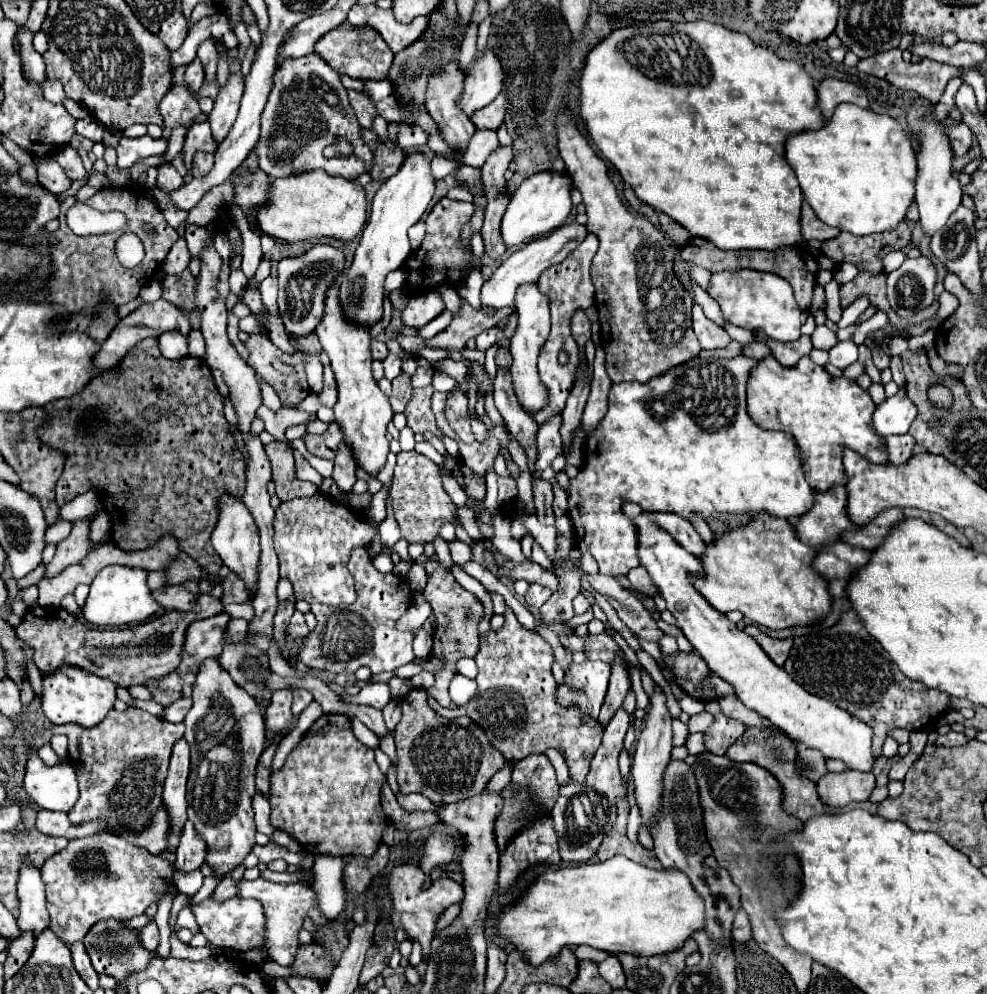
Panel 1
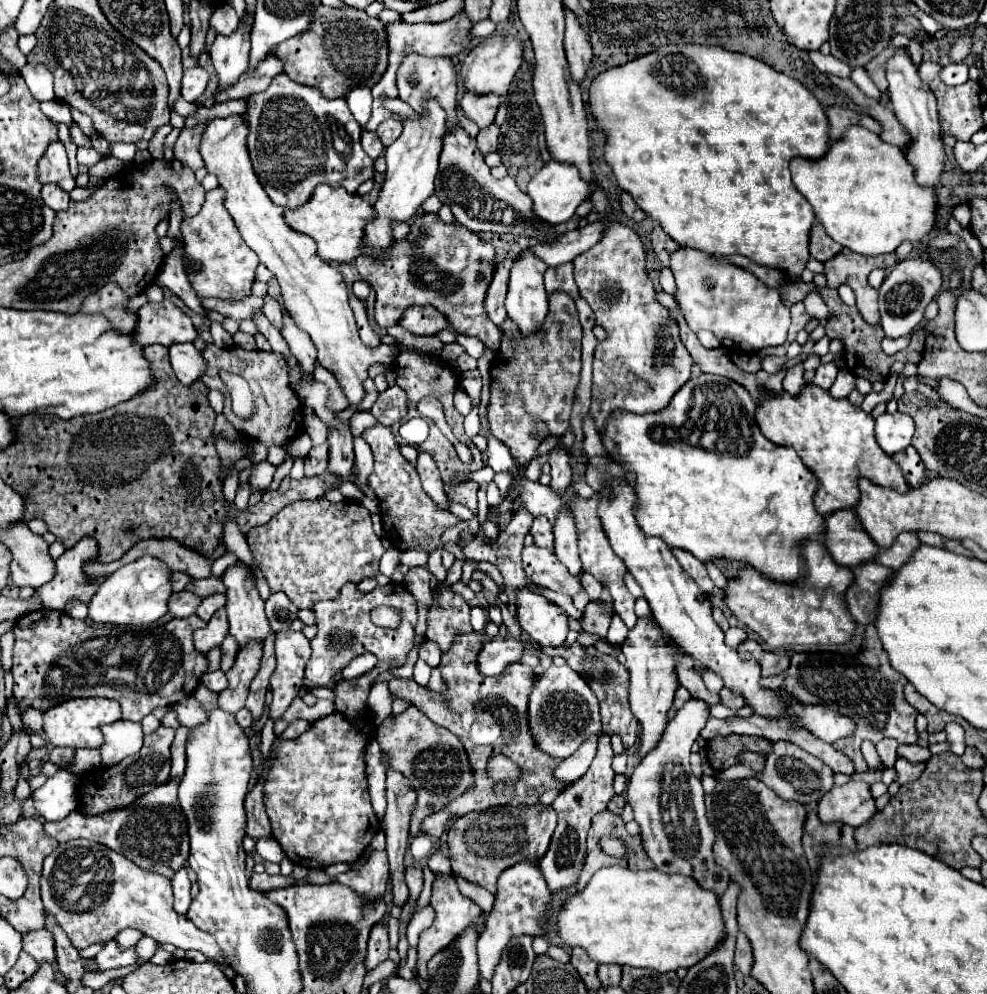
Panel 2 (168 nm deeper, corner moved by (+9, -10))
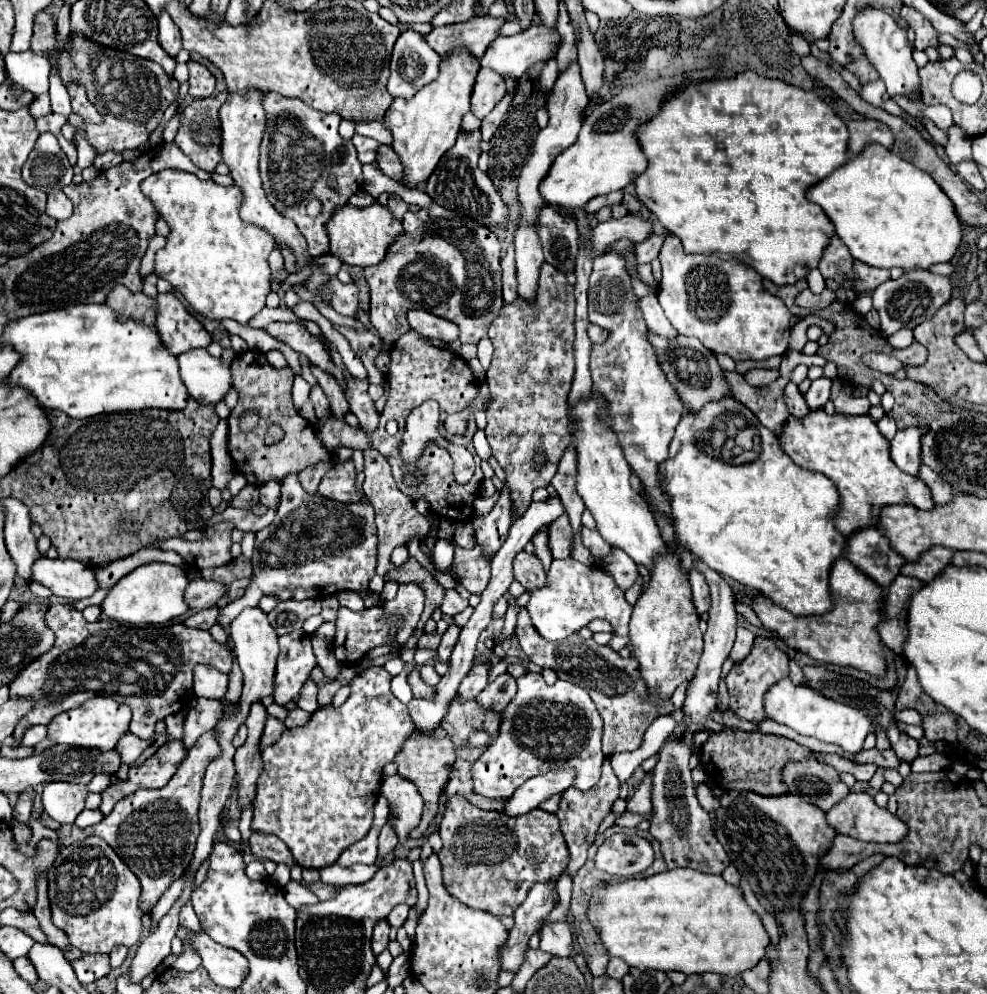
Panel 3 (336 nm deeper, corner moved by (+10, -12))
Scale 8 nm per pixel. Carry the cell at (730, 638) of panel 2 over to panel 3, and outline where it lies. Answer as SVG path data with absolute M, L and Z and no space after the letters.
M738 629L736 631L736 641L734 641L734 647L730 651L730 657L732 657L734 663L738 663L738 661L748 657L748 653L752 649L752 641L754 641L752 631L748 631L748 629Z

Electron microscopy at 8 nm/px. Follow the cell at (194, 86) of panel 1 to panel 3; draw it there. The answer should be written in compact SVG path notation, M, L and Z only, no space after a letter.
M188 61L188 71L190 71L190 95L192 97L208 97L214 93L216 87L216 79L214 75L200 63L196 61Z

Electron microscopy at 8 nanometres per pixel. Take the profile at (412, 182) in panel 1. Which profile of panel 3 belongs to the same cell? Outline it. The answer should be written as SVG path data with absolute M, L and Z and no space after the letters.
M454 49L454 53L442 59L440 75L430 85L422 87L410 101L394 99L386 111L384 127L394 135L392 149L402 159L406 169L406 185L410 189L424 187L424 181L432 175L440 157L456 143L462 129L462 117L470 111L470 93L478 71L478 59L468 49Z

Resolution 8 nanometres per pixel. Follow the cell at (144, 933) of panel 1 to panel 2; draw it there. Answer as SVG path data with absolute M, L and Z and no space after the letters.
M111 939L111 941L101 949L101 953L99 953L95 959L97 959L99 969L105 971L105 969L125 967L125 965L137 963L137 951L135 951L135 947L131 947L129 951L119 951L115 939Z

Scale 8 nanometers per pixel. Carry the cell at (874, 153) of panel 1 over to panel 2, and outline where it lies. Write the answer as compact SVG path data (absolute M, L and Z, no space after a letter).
M849 125L843 137L829 145L827 153L819 159L795 157L789 163L791 177L801 195L811 203L815 219L825 227L827 235L839 245L861 253L861 255L881 255L891 253L905 239L919 243L935 225L935 207L937 195L929 189L923 189L913 179L913 167L907 165L903 151L891 143L885 143L879 135L859 125Z

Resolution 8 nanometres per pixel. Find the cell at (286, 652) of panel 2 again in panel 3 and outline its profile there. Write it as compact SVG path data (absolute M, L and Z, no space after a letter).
M302 629L280 637L280 657L276 667L276 687L274 701L286 705L296 697L316 667L316 657L312 651L310 635Z

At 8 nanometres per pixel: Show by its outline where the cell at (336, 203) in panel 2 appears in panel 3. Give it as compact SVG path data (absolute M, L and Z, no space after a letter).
M374 203L364 209L344 205L342 209L338 209L338 213L334 213L326 229L330 235L330 253L340 257L342 263L358 267L378 265L384 259L388 247L398 239L398 235L402 235L402 223L392 215L388 205L380 203Z

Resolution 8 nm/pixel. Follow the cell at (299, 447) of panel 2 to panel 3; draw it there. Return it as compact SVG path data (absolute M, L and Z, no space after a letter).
M288 475L282 483L282 499L276 511L274 521L256 533L256 547L252 557L252 585L246 589L246 595L228 603L220 609L218 623L228 629L230 621L246 607L256 607L262 595L278 595L280 599L326 599L338 591L366 591L368 581L374 577L376 567L376 523L374 509L368 503L338 503L322 495L308 495L298 479L298 475Z

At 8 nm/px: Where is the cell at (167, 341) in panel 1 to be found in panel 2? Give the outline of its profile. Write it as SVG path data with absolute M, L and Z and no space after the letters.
M181 343L169 347L169 361L177 375L177 379L183 385L191 385L203 375L205 361L201 359L201 353L193 347L193 343Z

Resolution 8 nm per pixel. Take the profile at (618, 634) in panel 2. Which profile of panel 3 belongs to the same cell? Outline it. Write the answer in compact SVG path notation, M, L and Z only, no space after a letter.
M554 559L550 573L550 585L536 589L530 593L530 601L526 605L534 627L548 641L562 641L586 627L594 619L606 619L616 635L628 635L628 623L632 615L632 605L624 597L624 589L620 589L612 575L598 565L582 565L576 559Z

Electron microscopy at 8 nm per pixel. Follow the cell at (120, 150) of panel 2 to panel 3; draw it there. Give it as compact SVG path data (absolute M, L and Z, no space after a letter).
M75 134L77 140L77 165L80 165L82 169L86 169L86 167L90 167L92 165L92 161L94 161L94 157L96 157L96 153L94 153L94 149L92 146L87 144L88 142L80 135Z

